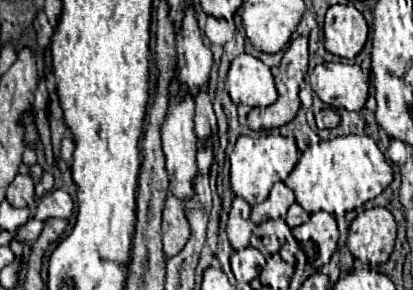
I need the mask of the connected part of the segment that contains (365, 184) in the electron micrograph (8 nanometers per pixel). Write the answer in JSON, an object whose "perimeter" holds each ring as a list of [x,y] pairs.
{"perimeter":[[[339,136],[333,140],[315,140],[309,146],[285,184],[295,192],[297,204],[309,214],[325,210],[329,214],[345,214],[362,207],[367,200],[379,196],[393,180],[393,168],[369,136]]]}

